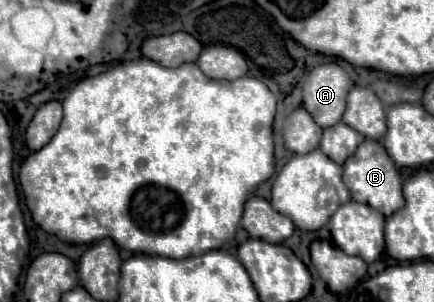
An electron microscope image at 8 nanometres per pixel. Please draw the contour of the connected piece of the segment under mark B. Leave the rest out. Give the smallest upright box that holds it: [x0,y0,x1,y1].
[342,139,404,217]

